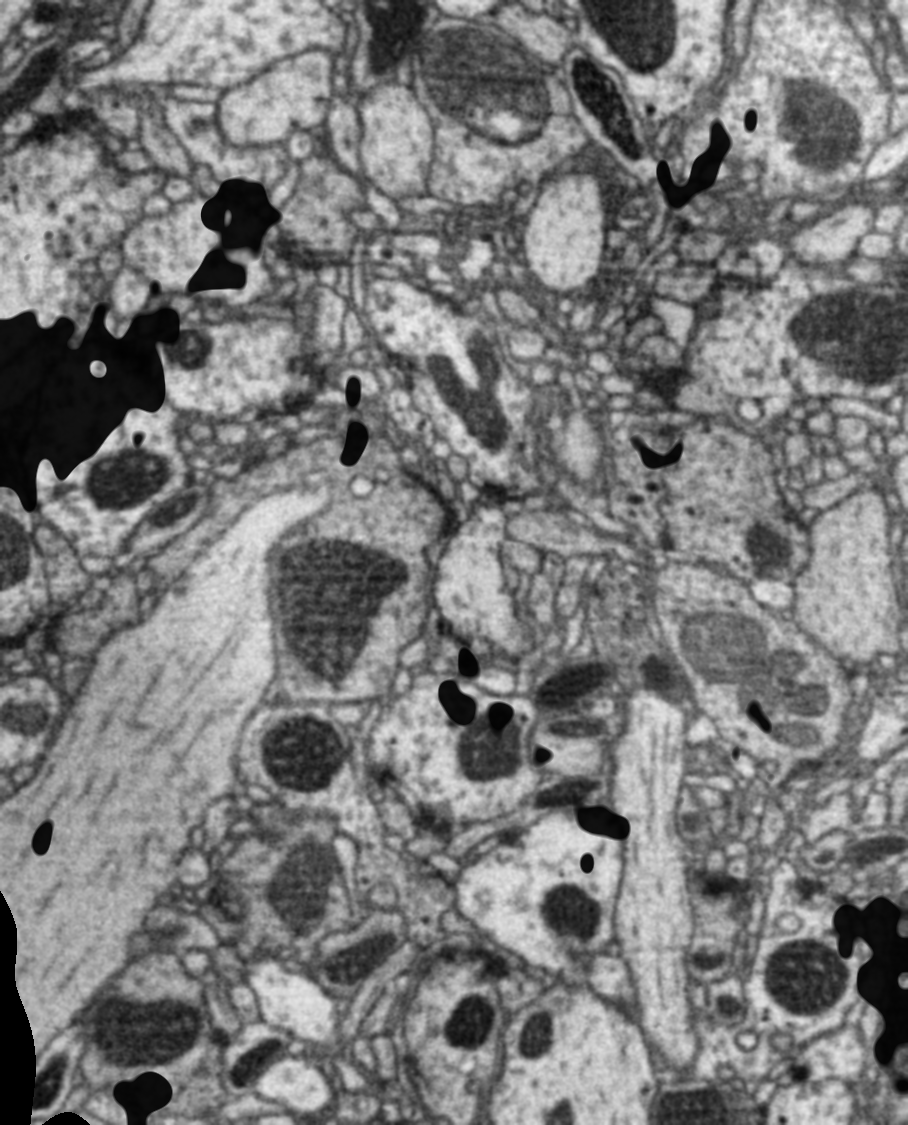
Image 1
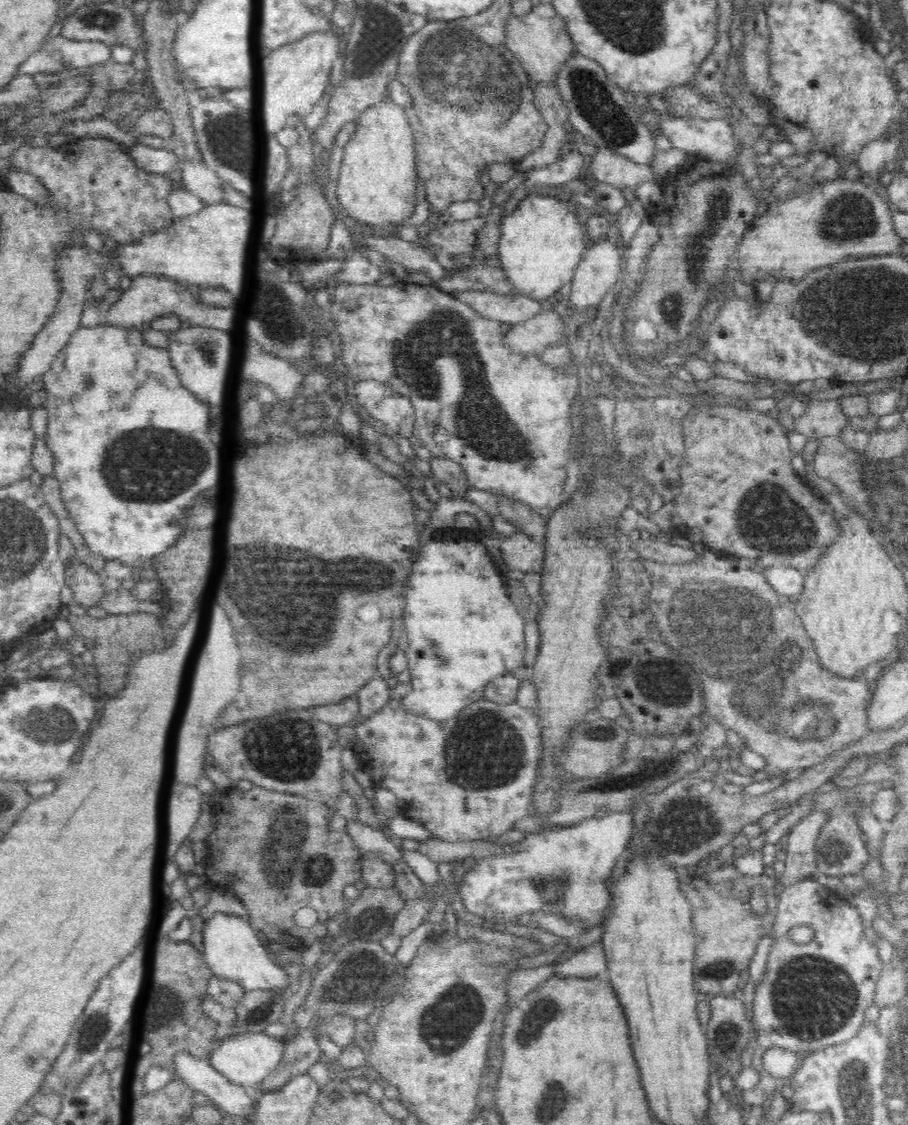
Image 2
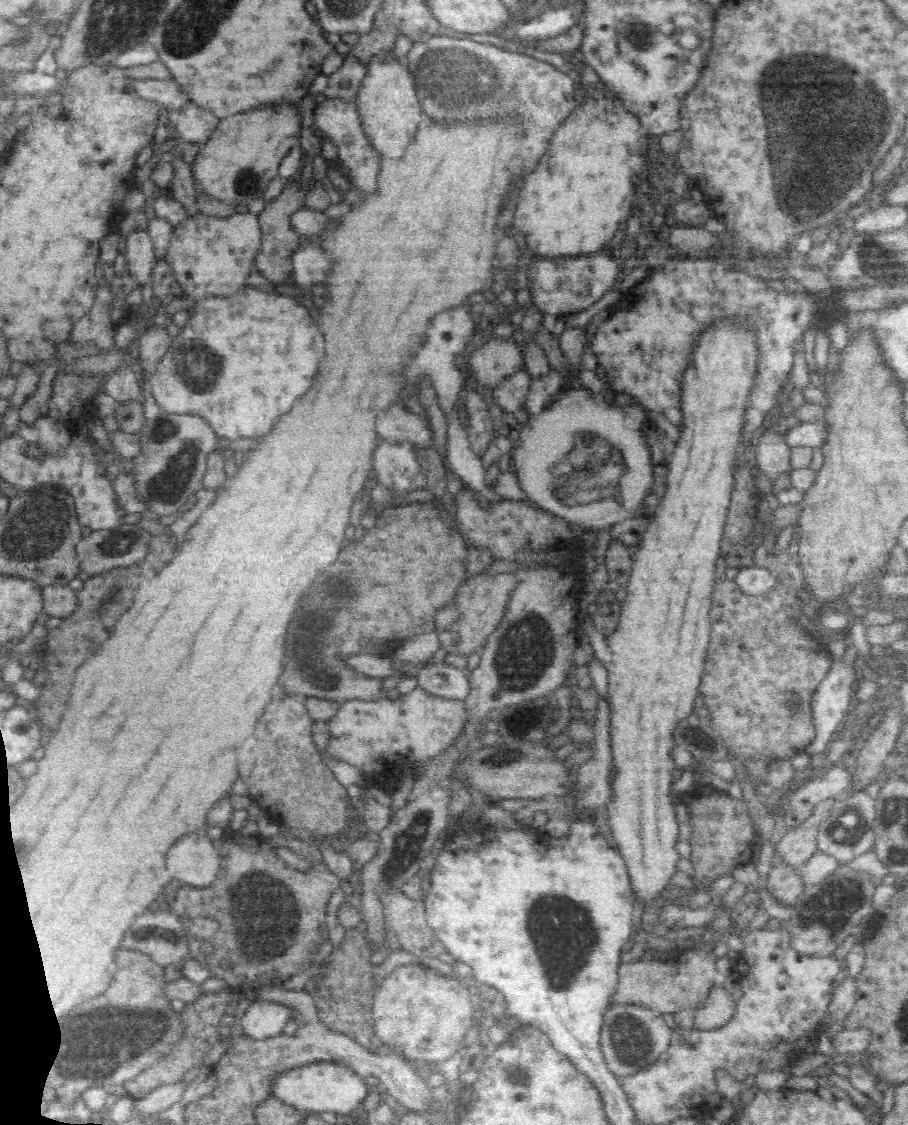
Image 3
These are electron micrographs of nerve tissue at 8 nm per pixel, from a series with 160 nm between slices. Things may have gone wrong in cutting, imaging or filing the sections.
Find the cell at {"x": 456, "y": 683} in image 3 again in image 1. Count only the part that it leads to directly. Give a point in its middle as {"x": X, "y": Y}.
{"x": 494, "y": 680}

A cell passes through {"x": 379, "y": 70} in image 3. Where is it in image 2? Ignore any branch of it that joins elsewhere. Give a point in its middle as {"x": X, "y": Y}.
{"x": 376, "y": 180}

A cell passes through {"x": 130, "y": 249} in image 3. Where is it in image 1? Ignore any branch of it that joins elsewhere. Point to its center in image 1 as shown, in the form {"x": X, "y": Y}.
{"x": 130, "y": 292}

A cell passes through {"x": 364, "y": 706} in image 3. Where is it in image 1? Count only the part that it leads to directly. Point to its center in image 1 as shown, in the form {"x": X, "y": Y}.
{"x": 454, "y": 753}

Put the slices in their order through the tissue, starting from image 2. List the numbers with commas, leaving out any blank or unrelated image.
2, 1, 3

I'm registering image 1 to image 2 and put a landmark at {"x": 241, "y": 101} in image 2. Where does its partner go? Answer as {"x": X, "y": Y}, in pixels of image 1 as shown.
{"x": 207, "y": 91}

